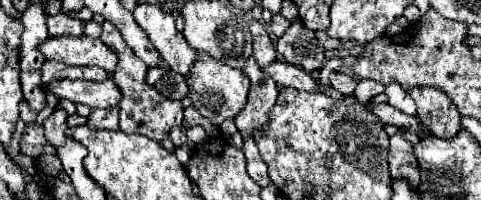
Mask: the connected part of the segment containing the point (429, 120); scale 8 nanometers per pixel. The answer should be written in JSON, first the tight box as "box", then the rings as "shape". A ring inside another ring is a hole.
{"box":[408,87,462,139],"shape":[[[414,87],[414,91],[408,91],[408,95],[418,105],[420,123],[428,127],[432,135],[450,139],[462,129],[458,109],[438,87]]]}

